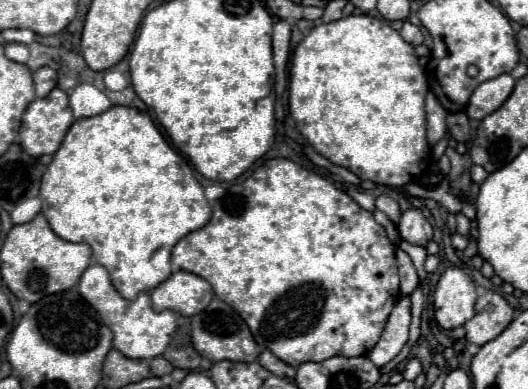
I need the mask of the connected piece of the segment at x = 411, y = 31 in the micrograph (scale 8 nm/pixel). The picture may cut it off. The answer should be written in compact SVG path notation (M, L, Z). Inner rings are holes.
M404 21L404 25L402 25L402 29L400 29L400 35L404 37L404 41L408 41L410 45L420 45L422 41L424 41L424 35L422 35L422 31L420 31L420 27L416 27L416 25L412 25L410 21Z

